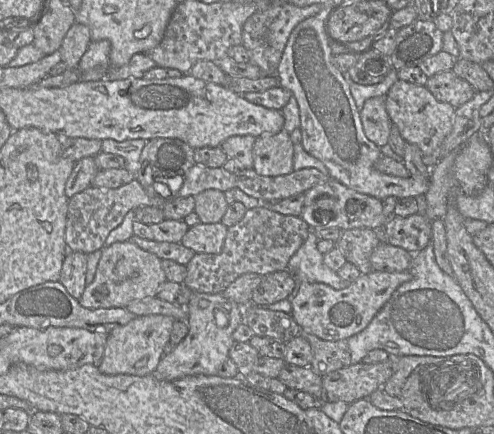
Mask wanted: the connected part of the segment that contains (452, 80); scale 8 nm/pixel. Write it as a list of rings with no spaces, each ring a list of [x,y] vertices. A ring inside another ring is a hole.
[[[443,71],[428,77],[425,86],[440,102],[458,108],[471,100],[475,89],[466,80],[458,77],[453,71]]]

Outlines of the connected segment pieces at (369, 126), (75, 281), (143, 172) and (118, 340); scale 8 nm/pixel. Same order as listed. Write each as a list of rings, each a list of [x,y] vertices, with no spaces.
[[[385,97],[369,98],[360,110],[360,118],[366,137],[378,147],[389,141],[392,121],[387,113]]]
[[[68,251],[64,257],[59,281],[77,300],[87,286],[85,282],[87,264],[87,254],[80,251]]]
[[[173,138],[150,139],[140,156],[137,180],[149,196],[160,196],[154,189],[155,183],[162,185],[156,182],[157,178],[175,175],[185,178],[195,164],[194,149],[185,142]]]
[[[165,315],[136,316],[124,325],[109,330],[103,357],[98,364],[101,373],[107,375],[129,374],[146,376],[153,374],[164,356],[164,348],[170,342],[172,325],[176,320]]]

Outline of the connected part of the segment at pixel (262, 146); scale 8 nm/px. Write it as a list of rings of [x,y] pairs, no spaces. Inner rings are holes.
[[[284,129],[278,133],[264,133],[253,145],[253,169],[262,176],[281,176],[293,169],[294,146]]]

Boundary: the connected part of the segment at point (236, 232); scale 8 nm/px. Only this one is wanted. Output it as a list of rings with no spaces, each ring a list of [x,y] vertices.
[[[263,206],[247,209],[244,217],[228,227],[219,254],[196,253],[186,265],[184,284],[192,291],[219,294],[247,273],[262,276],[288,269],[291,257],[307,239],[311,227],[300,216],[284,215]]]

